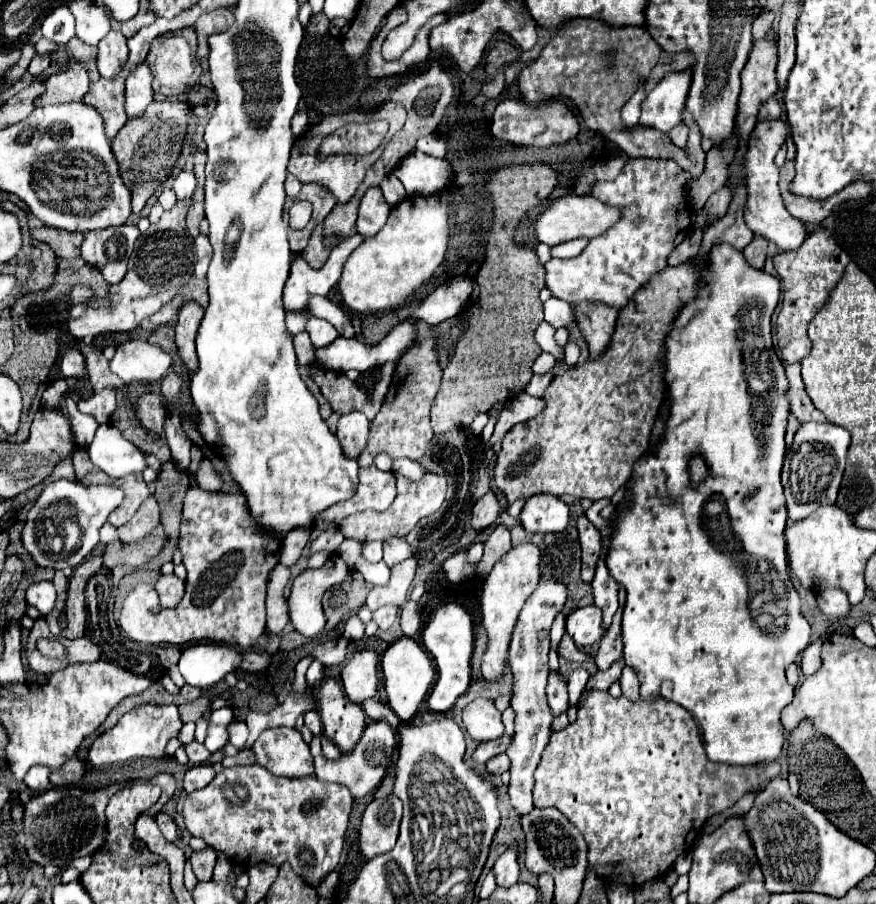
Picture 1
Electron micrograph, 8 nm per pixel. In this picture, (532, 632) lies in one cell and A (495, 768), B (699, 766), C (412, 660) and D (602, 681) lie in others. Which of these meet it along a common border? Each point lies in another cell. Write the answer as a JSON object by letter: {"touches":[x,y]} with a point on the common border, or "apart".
{"A":{"touches":[509,759]},"B":{"touches":[535,770]},"C":"apart","D":"apart"}

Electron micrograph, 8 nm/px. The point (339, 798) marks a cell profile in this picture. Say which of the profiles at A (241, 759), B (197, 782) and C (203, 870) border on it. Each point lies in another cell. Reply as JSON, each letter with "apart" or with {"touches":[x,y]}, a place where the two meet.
{"A":{"touches":[239,765]},"B":{"touches":[203,787]},"C":{"touches":[212,846]}}

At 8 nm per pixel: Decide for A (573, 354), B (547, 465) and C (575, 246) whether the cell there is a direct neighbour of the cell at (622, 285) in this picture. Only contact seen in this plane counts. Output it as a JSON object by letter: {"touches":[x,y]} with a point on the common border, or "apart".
{"A":"apart","B":{"touches":[641,286]},"C":{"touches":[572,257]}}

